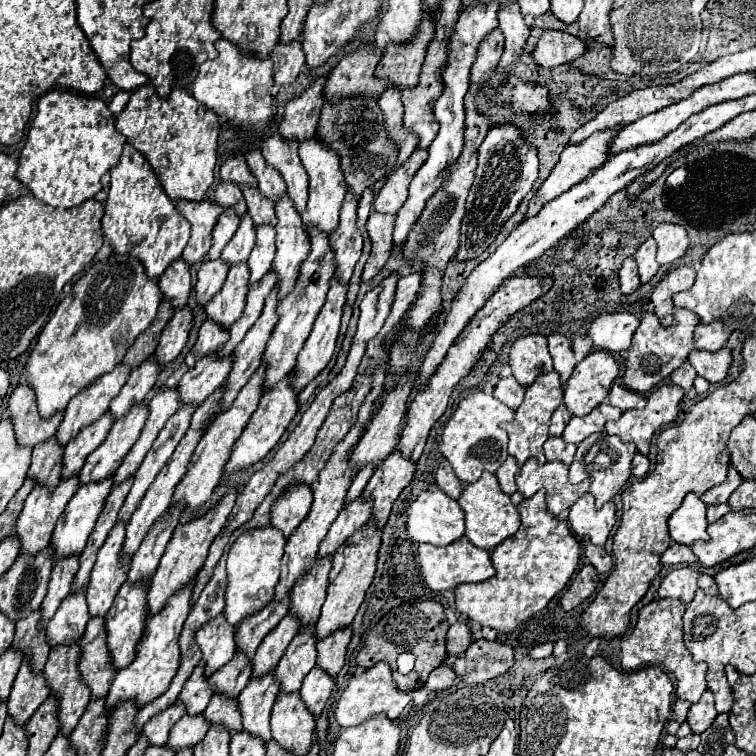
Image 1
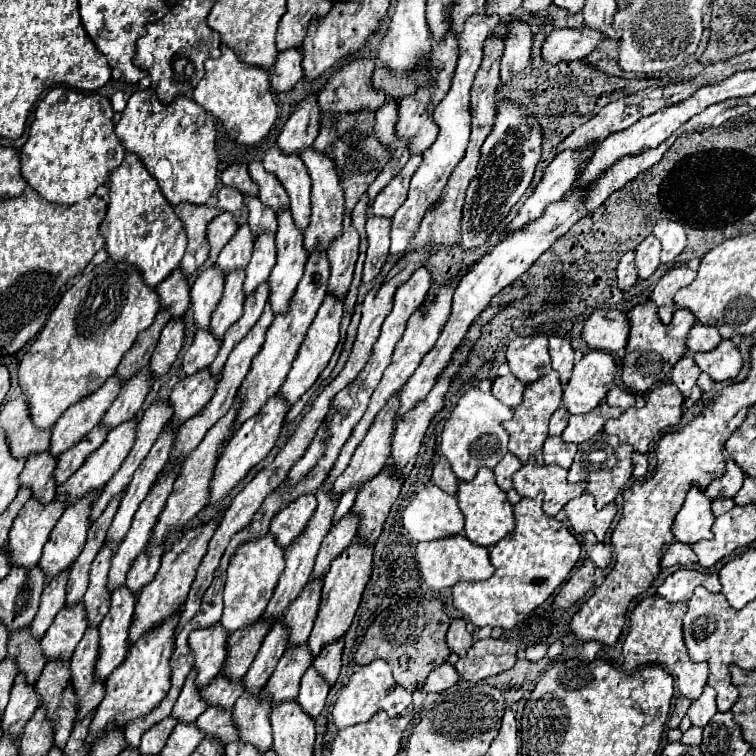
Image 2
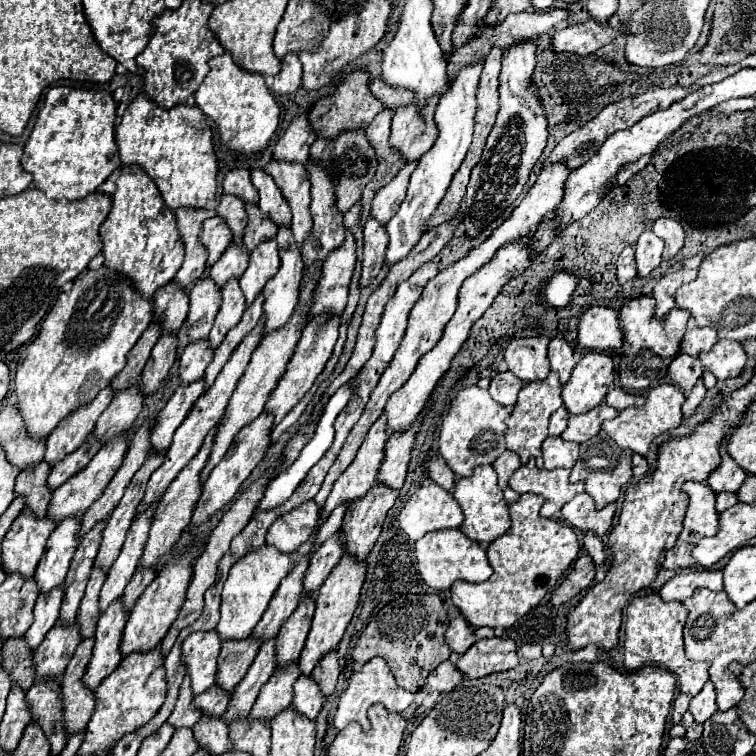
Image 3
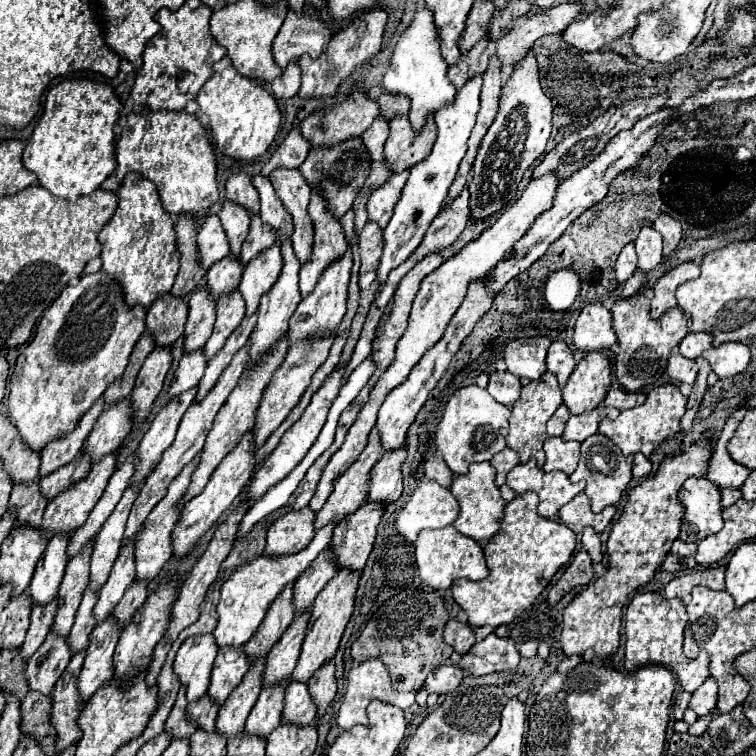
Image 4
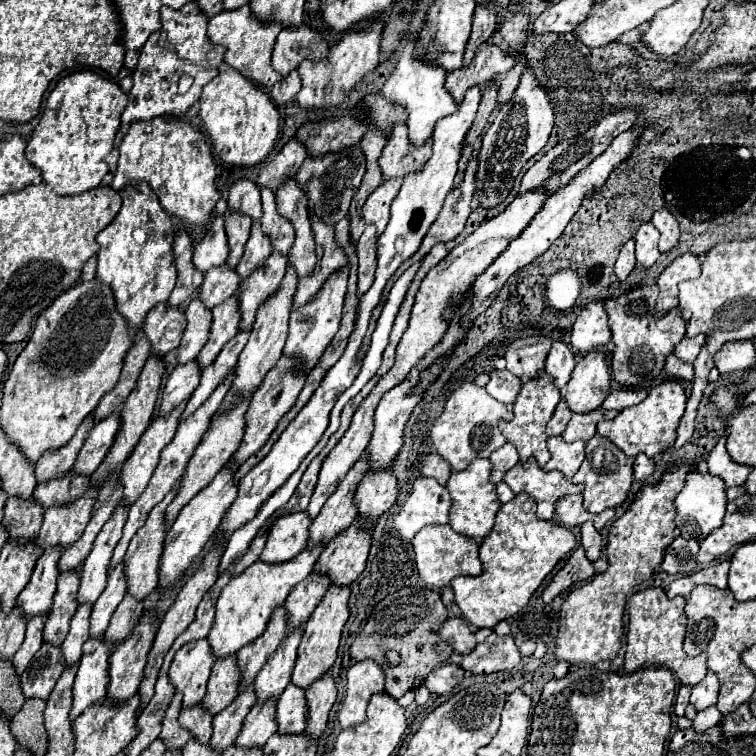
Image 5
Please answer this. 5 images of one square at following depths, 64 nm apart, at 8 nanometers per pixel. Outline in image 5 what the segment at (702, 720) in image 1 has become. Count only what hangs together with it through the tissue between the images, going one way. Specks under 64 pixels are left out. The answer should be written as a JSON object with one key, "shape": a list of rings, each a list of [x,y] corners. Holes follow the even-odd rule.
{"shape":[[[708,672],[706,678],[692,688],[690,704],[696,708],[696,712],[700,712],[700,710],[716,704],[716,698],[718,698],[718,678],[714,672]]]}

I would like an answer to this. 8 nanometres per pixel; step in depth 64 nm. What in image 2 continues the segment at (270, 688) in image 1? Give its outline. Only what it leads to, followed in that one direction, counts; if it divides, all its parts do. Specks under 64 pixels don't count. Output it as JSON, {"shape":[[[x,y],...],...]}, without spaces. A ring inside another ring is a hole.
{"shape":[[[240,696],[234,708],[234,720],[240,730],[240,740],[252,742],[262,754],[272,746],[268,704],[260,704],[260,696]]]}

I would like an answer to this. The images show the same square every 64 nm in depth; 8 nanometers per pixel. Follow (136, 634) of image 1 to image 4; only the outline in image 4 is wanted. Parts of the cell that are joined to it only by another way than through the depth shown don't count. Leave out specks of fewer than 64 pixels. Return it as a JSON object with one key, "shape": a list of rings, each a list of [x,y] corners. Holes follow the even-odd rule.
{"shape":[[[110,614],[104,622],[100,622],[88,644],[86,662],[78,676],[78,690],[84,702],[88,702],[100,686],[104,686],[114,676],[114,648],[120,636],[118,620]]]}

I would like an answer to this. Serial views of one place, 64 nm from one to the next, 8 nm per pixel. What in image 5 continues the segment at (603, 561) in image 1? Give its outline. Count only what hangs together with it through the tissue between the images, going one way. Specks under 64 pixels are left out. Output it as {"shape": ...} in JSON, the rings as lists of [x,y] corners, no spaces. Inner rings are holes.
{"shape":[[[584,522],[582,528],[580,528],[580,536],[582,536],[582,546],[584,546],[584,550],[586,550],[588,560],[596,562],[596,560],[600,558],[602,540],[600,540],[600,534],[596,532],[594,524],[592,524],[592,522]]]}

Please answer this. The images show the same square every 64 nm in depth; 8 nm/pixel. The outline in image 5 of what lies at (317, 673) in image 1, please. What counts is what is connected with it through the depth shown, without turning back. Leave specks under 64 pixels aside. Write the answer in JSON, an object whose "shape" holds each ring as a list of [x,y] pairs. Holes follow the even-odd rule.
{"shape":[[[288,684],[288,688],[282,692],[278,700],[278,732],[280,734],[300,734],[306,730],[306,696],[304,688],[296,688],[294,684]]]}

